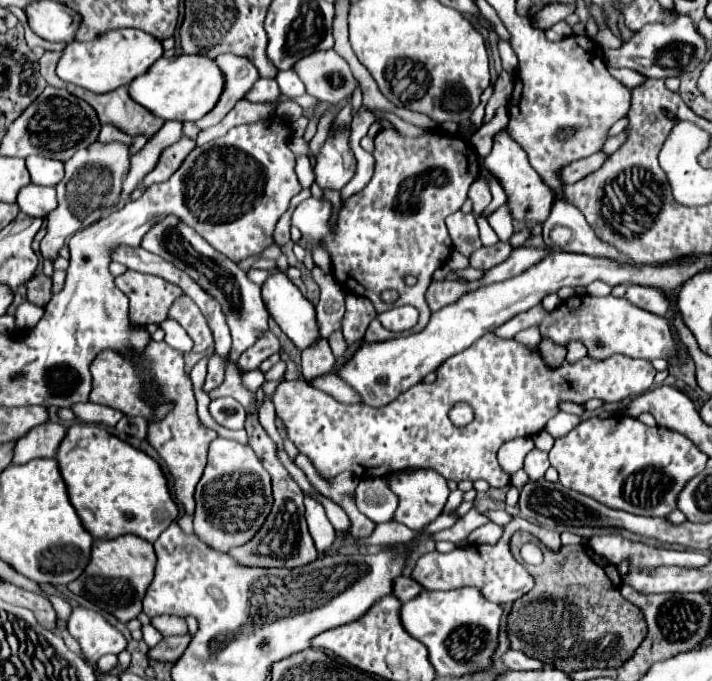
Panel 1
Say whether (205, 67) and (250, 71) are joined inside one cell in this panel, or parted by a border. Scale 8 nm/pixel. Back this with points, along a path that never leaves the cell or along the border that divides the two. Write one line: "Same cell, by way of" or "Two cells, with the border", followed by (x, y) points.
Two cells, with the border (195, 123), (216, 106), (224, 93), (225, 85), (227, 85), (227, 79), (224, 78), (223, 70), (218, 66), (216, 59)

